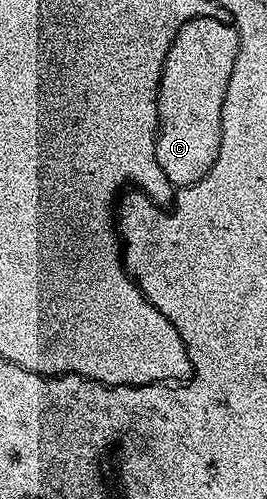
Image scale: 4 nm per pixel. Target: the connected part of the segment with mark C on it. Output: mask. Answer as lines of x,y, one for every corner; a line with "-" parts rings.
197,17
185,21
173,37
162,65
161,81
158,83
158,129
155,134
154,153
157,165
175,188
188,187
205,177
216,163
223,136
224,95
232,76
233,63
239,52
239,30
229,21
221,22
215,17

